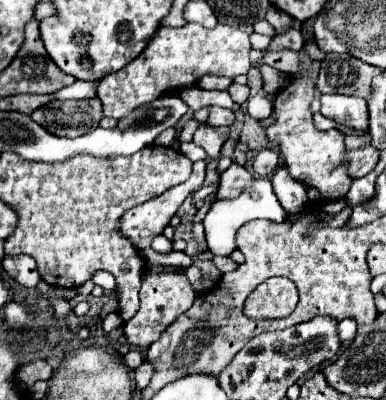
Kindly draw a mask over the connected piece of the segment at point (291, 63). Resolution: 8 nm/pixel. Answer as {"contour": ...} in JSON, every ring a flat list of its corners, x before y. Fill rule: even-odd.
{"contour":[[280,50,280,52,266,52,264,62,274,66,276,70,296,72,296,64,300,62,300,58,298,58,298,52,294,50]]}

